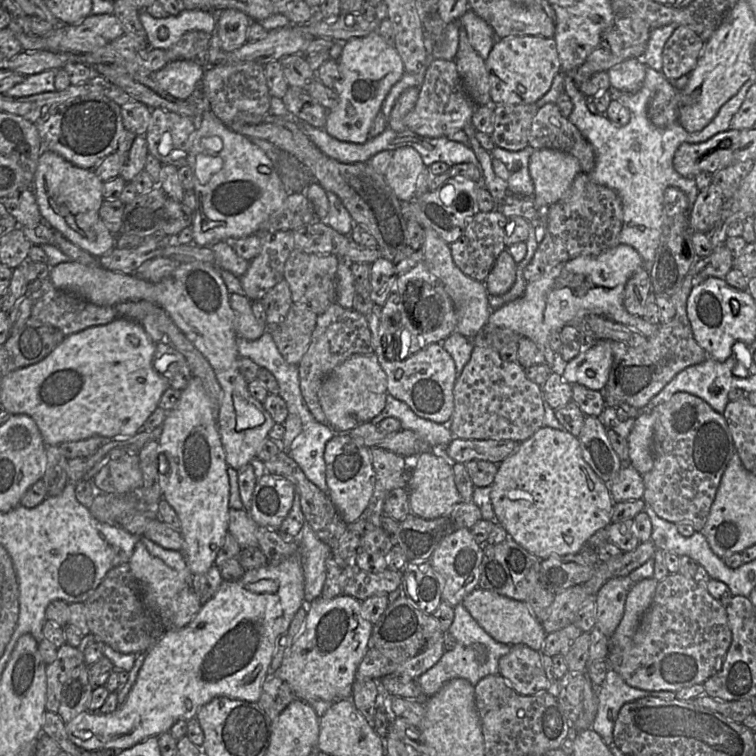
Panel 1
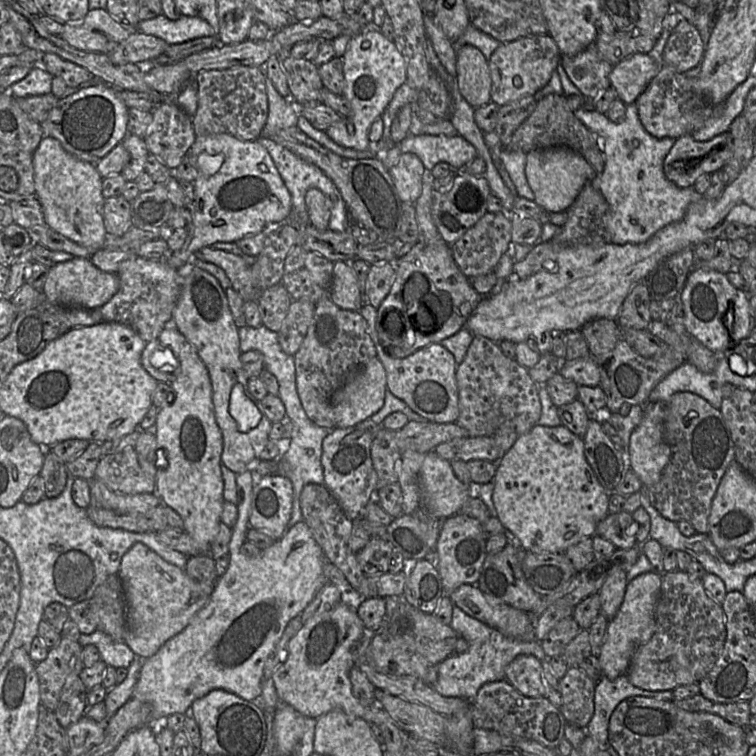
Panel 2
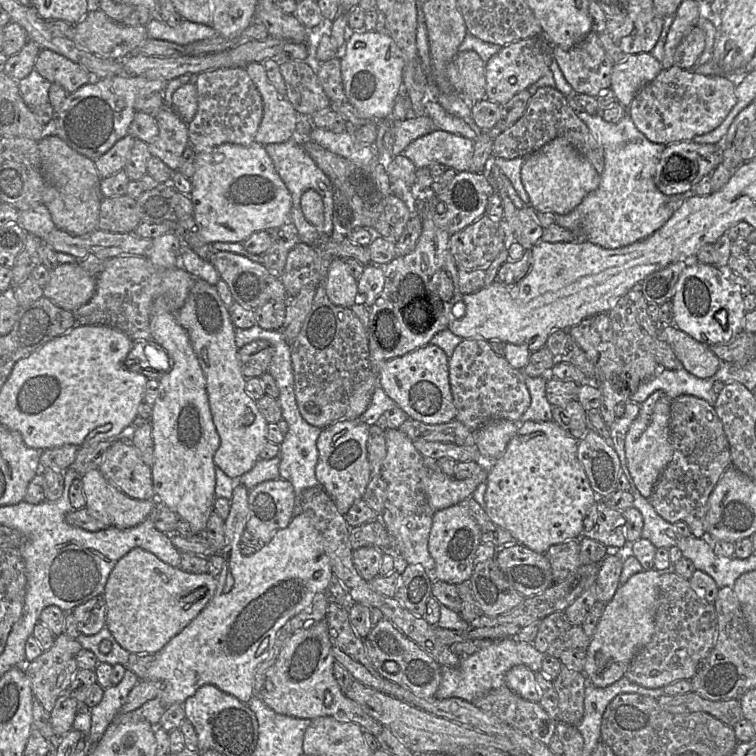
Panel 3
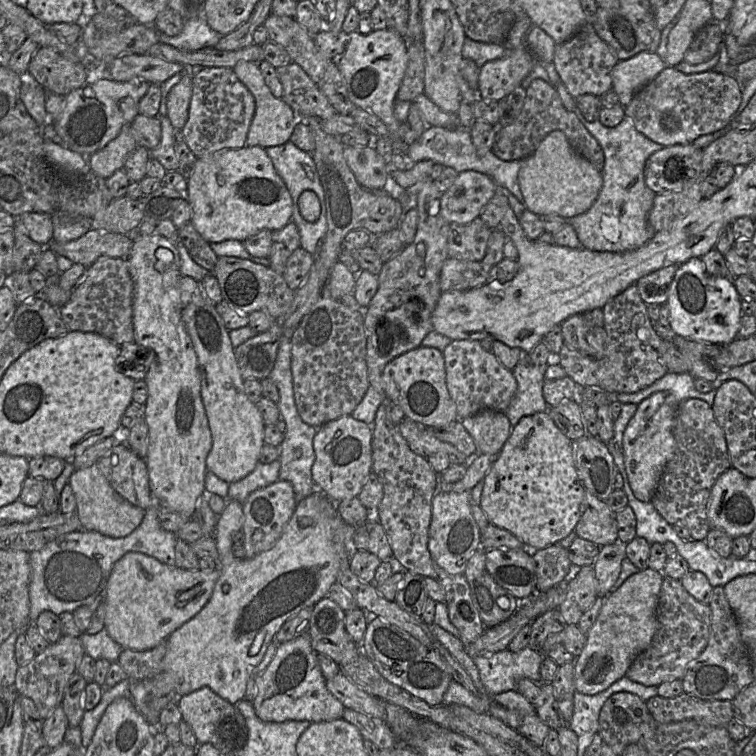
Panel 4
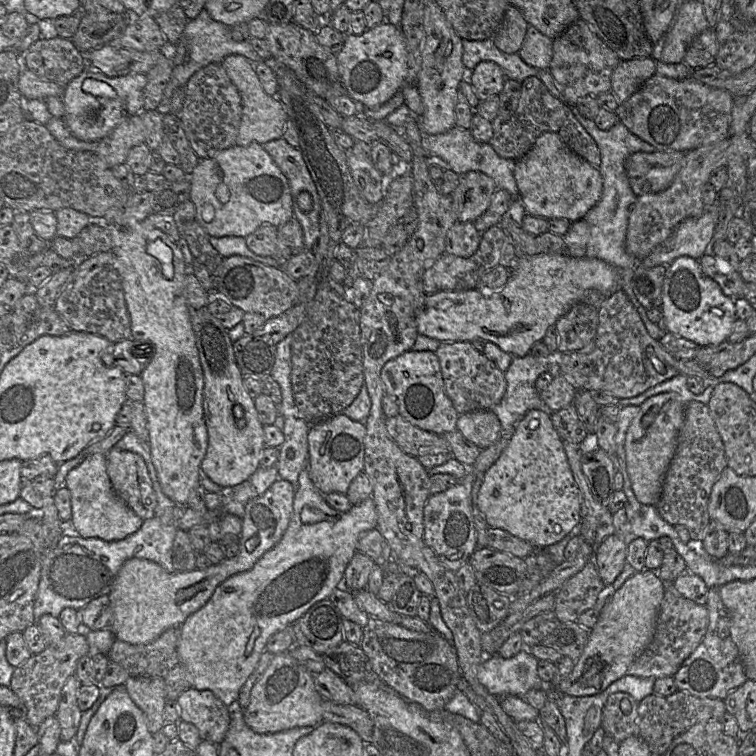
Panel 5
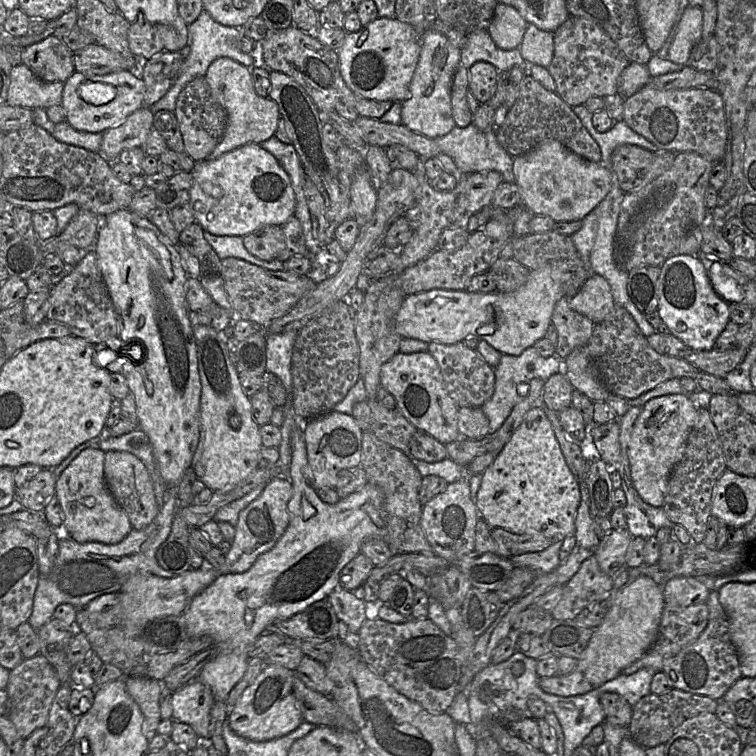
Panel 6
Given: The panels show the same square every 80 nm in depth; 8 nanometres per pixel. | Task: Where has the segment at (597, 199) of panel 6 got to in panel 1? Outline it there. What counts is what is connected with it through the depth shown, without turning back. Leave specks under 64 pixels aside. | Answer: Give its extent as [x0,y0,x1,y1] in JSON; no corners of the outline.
[529,149,582,211]

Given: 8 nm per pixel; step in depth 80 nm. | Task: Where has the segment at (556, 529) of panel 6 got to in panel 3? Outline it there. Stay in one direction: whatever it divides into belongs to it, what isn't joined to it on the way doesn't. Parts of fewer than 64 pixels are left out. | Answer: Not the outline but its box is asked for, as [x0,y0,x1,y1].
[484,420,598,554]

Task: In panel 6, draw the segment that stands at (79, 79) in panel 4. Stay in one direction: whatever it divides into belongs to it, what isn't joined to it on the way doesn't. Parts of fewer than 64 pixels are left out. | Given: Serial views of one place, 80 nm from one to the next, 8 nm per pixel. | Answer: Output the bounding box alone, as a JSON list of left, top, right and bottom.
[21,36,74,82]

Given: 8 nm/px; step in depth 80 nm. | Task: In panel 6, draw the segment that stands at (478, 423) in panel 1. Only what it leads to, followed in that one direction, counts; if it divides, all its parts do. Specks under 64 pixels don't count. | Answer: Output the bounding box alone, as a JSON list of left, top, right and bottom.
[427,341,495,408]

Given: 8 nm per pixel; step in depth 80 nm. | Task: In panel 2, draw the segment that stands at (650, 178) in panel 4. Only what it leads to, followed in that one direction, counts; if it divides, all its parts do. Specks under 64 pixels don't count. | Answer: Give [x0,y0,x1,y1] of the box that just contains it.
[663,132,733,188]

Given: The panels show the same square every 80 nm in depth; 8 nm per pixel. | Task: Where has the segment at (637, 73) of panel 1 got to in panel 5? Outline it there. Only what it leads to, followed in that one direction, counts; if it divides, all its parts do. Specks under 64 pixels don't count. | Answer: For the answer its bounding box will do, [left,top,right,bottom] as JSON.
[611,57,656,104]

